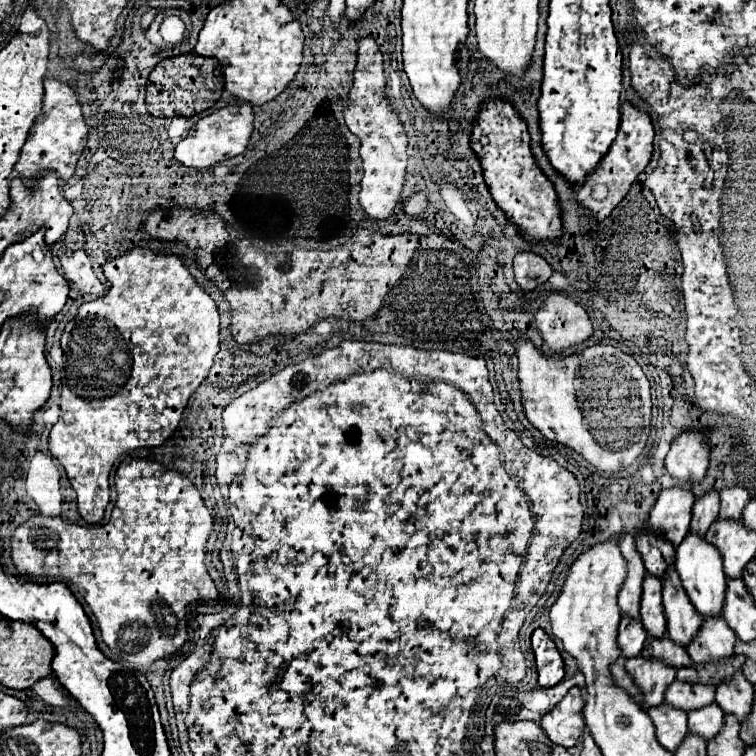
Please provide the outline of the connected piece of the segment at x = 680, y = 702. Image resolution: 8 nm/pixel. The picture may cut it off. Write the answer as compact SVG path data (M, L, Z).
M673 680L673 684L665 692L665 702L681 708L685 712L703 708L715 700L715 686L713 684L703 684L703 682L681 682Z

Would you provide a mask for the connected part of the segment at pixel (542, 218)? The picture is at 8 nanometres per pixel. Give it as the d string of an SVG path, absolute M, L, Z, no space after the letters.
M487 100L487 102L483 102L479 112L477 112L477 118L473 122L469 146L481 162L483 176L485 176L485 182L489 186L489 192L491 192L493 200L497 202L499 208L503 208L507 218L521 230L525 240L531 240L531 242L539 242L539 240L557 242L559 236L561 236L559 204L555 204L555 190L551 188L551 182L547 180L547 176L543 176L543 172L539 172L539 166L535 164L535 160L531 156L529 132L527 132L527 124L521 118L521 114L507 100Z

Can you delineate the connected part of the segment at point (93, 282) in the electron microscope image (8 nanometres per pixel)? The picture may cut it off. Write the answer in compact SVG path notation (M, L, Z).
M73 252L61 258L61 266L65 276L83 292L83 294L93 294L93 296L103 296L105 294L105 286L99 282L99 278L95 276L89 256L81 254L81 252Z

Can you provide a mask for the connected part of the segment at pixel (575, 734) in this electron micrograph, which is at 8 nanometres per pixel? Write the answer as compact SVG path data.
M575 686L571 688L565 698L541 718L541 728L545 730L545 734L549 736L551 742L563 746L563 748L571 748L575 746L575 742L581 738L583 734L583 698L581 698L581 690Z

